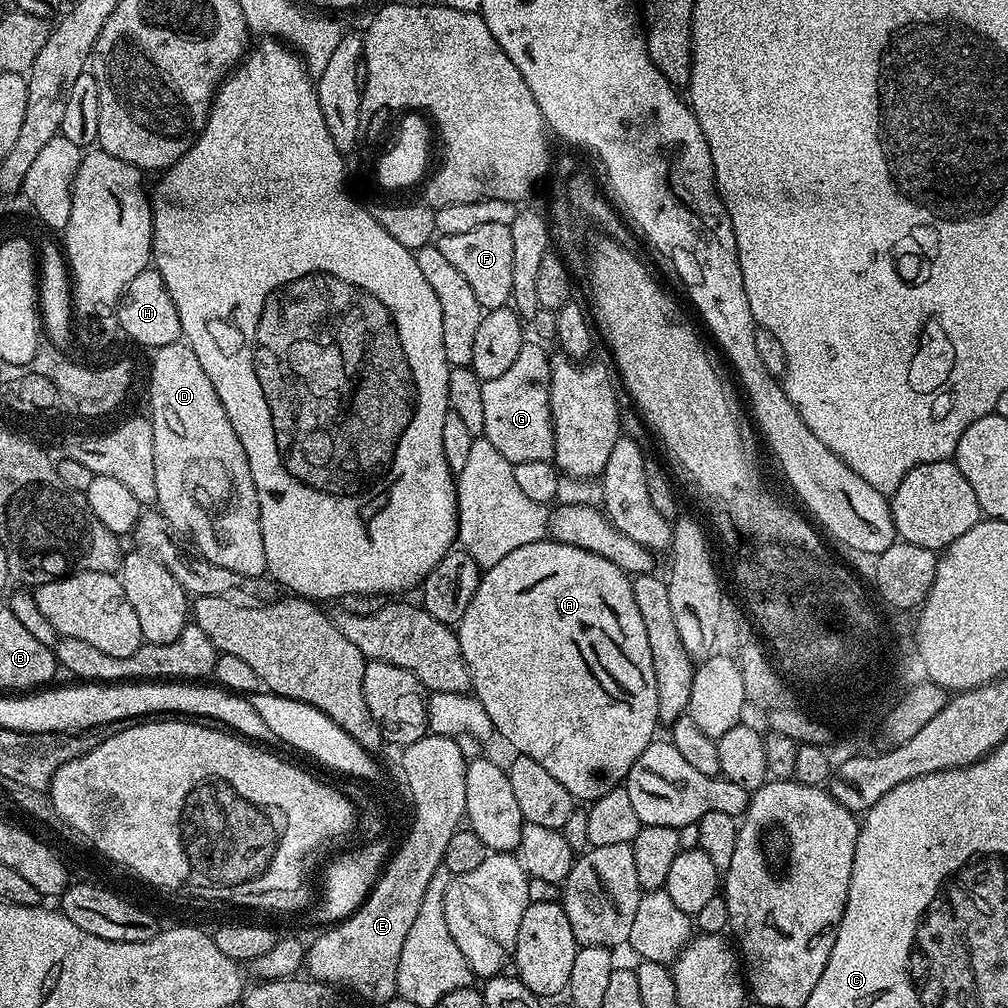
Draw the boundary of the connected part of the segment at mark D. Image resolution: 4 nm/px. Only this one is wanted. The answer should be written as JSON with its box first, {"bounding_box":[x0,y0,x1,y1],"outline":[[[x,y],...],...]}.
{"bounding_box":[148,342,268,578],"outline":[[[186,342],[167,344],[155,349],[151,356],[152,377],[148,380],[148,408],[152,411],[150,419],[154,430],[154,482],[158,486],[155,507],[160,515],[165,516],[203,556],[210,558],[210,562],[215,562],[218,566],[226,566],[226,570],[234,570],[234,574],[242,574],[249,578],[260,575],[263,577],[268,563],[266,562],[266,546],[262,546],[258,490],[254,486],[254,477],[250,474],[250,462],[246,458],[246,450],[242,450],[242,442],[238,442],[238,434],[234,434],[234,426],[230,426],[230,418],[226,418],[226,410],[222,410],[222,402],[210,378],[206,378],[206,370],[202,370],[202,365],[199,364],[194,350]]]}

